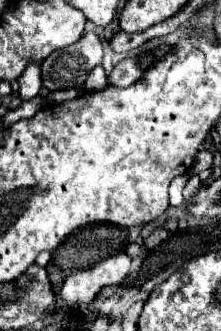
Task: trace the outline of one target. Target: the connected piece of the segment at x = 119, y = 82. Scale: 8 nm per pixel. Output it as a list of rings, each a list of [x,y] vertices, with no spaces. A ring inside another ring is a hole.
[[[125,58],[121,62],[117,62],[113,66],[113,72],[109,74],[107,78],[107,84],[109,86],[115,86],[115,88],[127,88],[129,84],[133,84],[135,80],[141,78],[141,68],[137,66],[137,60],[135,58]]]

